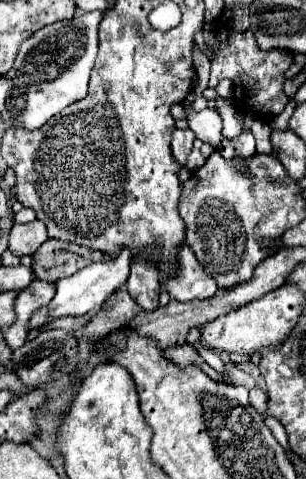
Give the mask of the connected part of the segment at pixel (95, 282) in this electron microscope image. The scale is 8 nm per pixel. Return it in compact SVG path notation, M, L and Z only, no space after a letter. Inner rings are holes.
M125 248L123 252L119 252L119 256L115 260L107 260L107 262L93 262L89 264L87 268L79 270L77 274L69 276L69 278L63 278L57 282L57 294L55 298L35 310L35 316L31 316L31 328L29 330L39 330L43 326L47 326L49 322L57 320L57 318L63 318L63 316L83 316L87 312L93 312L93 310L99 310L101 304L115 292L119 290L125 280L127 280L127 272L129 272L129 264L131 264L131 252Z

